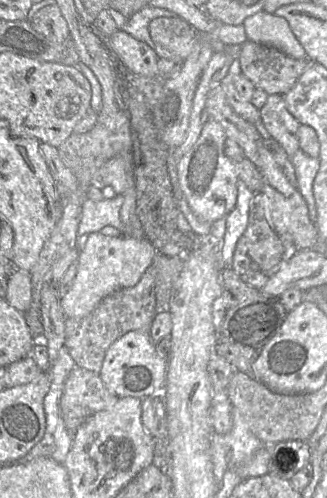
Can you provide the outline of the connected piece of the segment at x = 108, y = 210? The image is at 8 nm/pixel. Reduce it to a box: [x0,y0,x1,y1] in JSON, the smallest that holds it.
[77,195,123,246]

